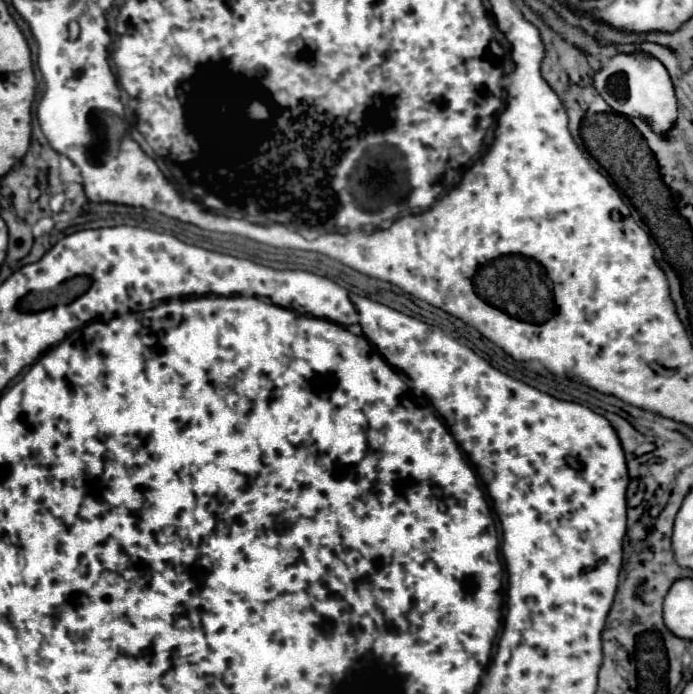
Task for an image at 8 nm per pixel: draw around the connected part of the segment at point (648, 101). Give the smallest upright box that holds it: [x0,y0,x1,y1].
[593,53,677,131]

